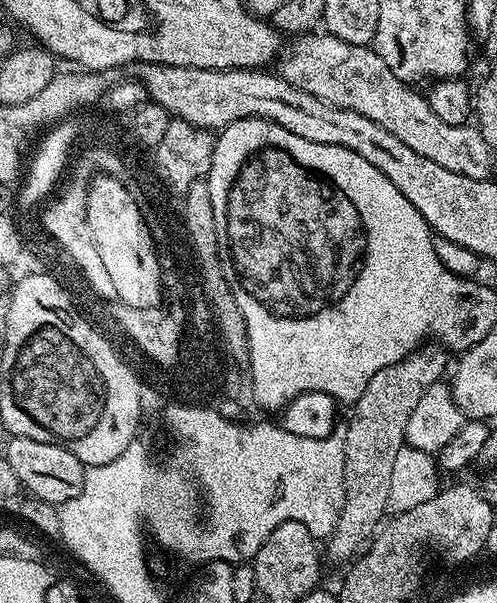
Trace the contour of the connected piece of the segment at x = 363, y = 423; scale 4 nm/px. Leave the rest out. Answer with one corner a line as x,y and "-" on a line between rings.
439,343
421,345
406,359
390,363
390,367
382,367
382,371
378,371
378,375
366,383
366,391
362,391
360,398
351,406
352,418
348,421
348,430
342,433
344,501
340,505
336,529
326,541
328,553
334,560
347,562
355,558
385,520
390,474
394,471
394,458
406,445
407,420
426,389
444,377
447,356
449,354

